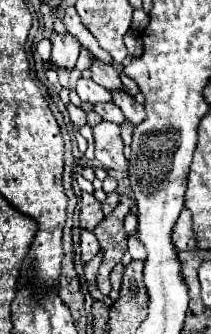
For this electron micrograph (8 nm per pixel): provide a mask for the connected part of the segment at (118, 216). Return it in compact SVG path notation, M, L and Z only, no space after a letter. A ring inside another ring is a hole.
M121 195L119 205L93 229L103 249L103 261L97 275L97 285L103 295L109 295L111 291L111 283L109 283L111 269L121 261L123 253L127 251L127 235L123 231L123 217L129 213L133 205L135 201L129 195Z

